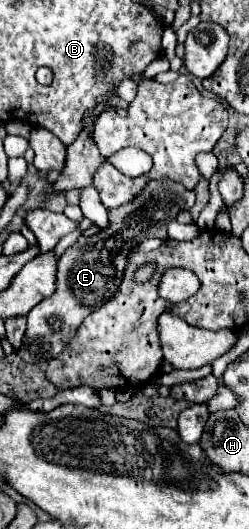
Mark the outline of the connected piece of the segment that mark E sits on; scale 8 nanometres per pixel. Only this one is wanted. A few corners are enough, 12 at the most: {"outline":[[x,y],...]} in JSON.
{"outline":[[148,181],[108,209],[108,229],[60,257],[56,291],[28,313],[16,353],[48,363],[118,291],[144,233],[194,191]]}

